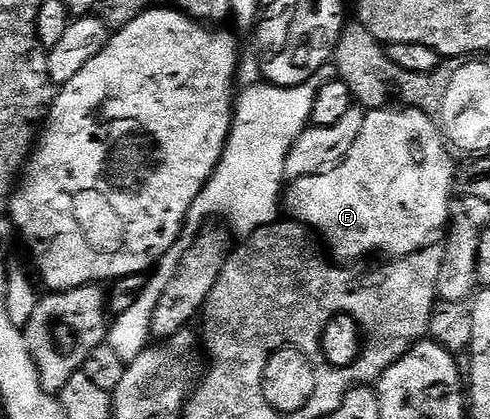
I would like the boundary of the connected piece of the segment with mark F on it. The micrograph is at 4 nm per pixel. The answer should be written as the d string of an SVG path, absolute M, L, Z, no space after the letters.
M386 107L383 109L375 109L366 112L365 122L363 123L363 131L359 131L359 139L355 139L355 143L351 147L351 151L347 151L347 155L339 164L333 168L325 170L324 173L316 173L315 175L307 175L300 177L298 181L289 181L287 188L283 193L283 209L292 220L301 222L302 225L309 226L310 230L322 242L323 240L329 244L328 252L332 254L338 262L341 263L357 263L362 259L369 259L372 253L382 253L380 256L385 259L402 257L403 255L411 255L420 249L426 249L428 245L438 244L437 236L446 232L451 216L451 208L449 209L449 200L455 194L455 165L453 169L453 161L450 150L446 148L446 140L441 135L441 130L433 124L432 119L428 115L421 112L420 109L411 109L408 107Z

